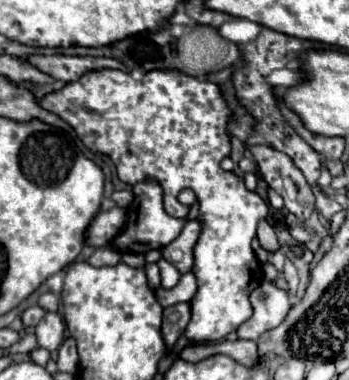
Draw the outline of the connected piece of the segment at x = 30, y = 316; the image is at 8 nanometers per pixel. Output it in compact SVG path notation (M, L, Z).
M31 306L23 312L23 324L25 326L37 326L37 322L45 316L45 310L41 306Z

